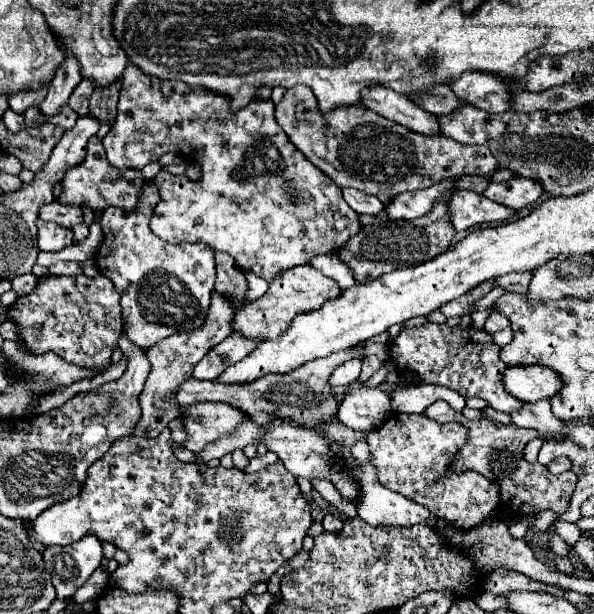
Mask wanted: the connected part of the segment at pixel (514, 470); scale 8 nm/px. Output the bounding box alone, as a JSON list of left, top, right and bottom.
[425,400,577,514]

